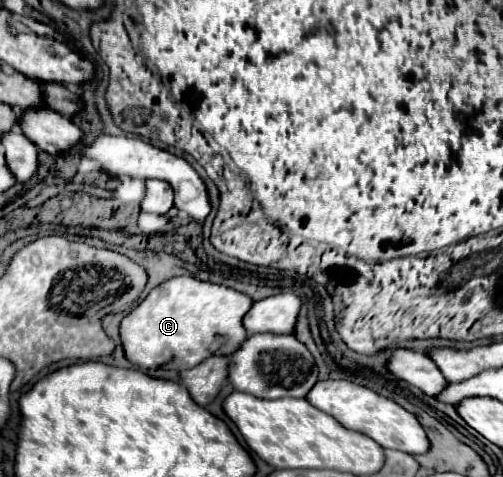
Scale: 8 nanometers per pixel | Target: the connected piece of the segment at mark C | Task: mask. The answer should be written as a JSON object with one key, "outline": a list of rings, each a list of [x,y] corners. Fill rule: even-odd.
{"outline":[[[175,276],[169,278],[167,282],[161,282],[159,286],[155,286],[147,298],[133,306],[129,314],[125,314],[125,318],[119,324],[119,334],[121,334],[121,346],[125,352],[125,358],[143,370],[157,370],[157,368],[165,368],[165,370],[189,370],[193,366],[197,366],[201,360],[205,360],[211,354],[231,354],[235,348],[239,348],[239,344],[247,338],[247,332],[241,324],[245,312],[251,308],[253,300],[233,288],[227,286],[219,286],[219,284],[211,284],[211,282],[201,282],[193,276]]]}

